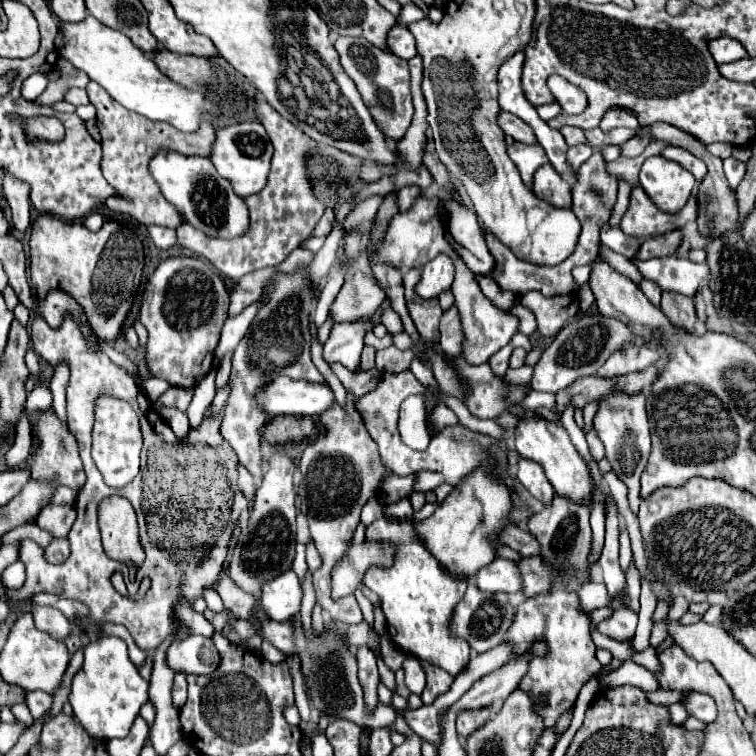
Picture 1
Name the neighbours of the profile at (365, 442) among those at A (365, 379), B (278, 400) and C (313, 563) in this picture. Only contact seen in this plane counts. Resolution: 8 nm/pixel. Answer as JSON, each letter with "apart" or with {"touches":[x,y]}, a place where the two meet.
{"A":{"touches":[353,397]},"B":{"touches":[326,409]},"C":{"touches":[317,551]}}

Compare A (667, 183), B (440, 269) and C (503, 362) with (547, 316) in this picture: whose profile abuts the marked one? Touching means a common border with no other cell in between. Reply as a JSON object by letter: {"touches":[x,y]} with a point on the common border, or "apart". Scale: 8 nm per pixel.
{"A":"apart","B":"apart","C":"apart"}

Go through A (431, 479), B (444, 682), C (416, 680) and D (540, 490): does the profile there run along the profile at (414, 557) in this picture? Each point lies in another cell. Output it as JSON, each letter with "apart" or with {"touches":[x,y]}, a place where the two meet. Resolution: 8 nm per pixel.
{"A":"apart","B":{"touches":[436,665]},"C":{"touches":[412,656]},"D":"apart"}

